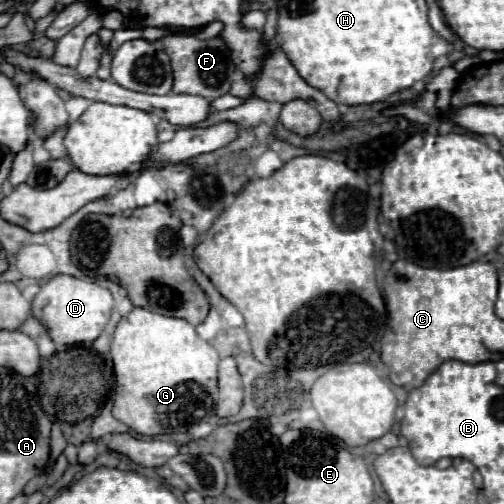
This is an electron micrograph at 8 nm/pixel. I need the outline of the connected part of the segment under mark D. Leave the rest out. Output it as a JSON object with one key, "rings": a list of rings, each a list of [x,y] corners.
{"rings":[[[63,273],[56,274],[50,280],[34,280],[31,283],[25,279],[20,280],[20,291],[26,296],[32,296],[32,315],[36,319],[40,319],[40,323],[44,323],[44,327],[48,329],[50,337],[54,343],[58,345],[76,345],[76,343],[92,343],[100,337],[102,329],[106,327],[108,319],[110,319],[110,311],[112,311],[112,295],[106,287],[100,287],[96,283],[88,283],[82,279],[76,279],[72,275]]]}

